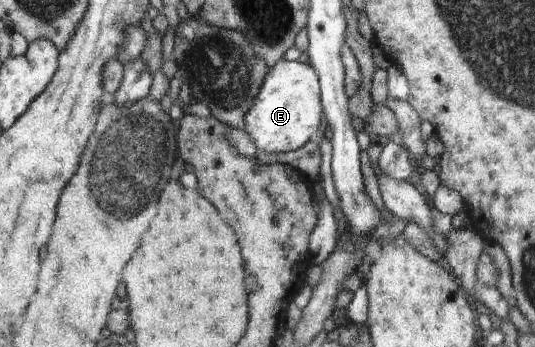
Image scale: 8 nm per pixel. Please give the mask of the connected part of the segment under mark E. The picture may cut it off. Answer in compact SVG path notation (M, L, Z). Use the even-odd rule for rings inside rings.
M286 60L273 65L264 78L259 94L244 116L245 131L256 149L266 153L296 151L308 143L312 133L322 121L320 90L315 69L310 64L292 63Z

